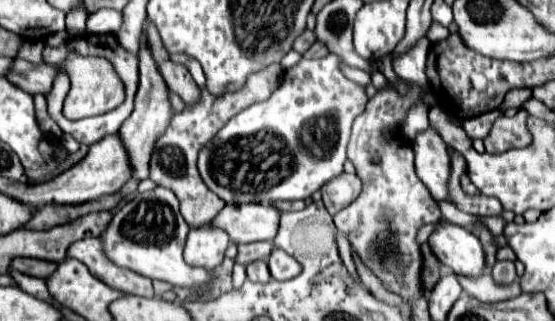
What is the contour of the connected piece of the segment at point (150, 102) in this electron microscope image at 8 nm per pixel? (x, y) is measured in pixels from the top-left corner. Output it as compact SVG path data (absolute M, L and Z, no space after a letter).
M148 19L144 21L144 31L140 35L140 87L136 93L136 101L134 101L134 111L132 115L126 119L126 123L120 127L120 137L124 141L124 147L130 155L130 163L134 167L134 177L136 179L146 179L148 177L148 163L152 157L152 149L154 143L162 137L162 133L166 131L174 111L170 105L170 89L166 87L166 81L162 79L162 73L158 69L158 63L152 59L150 47L148 47Z

